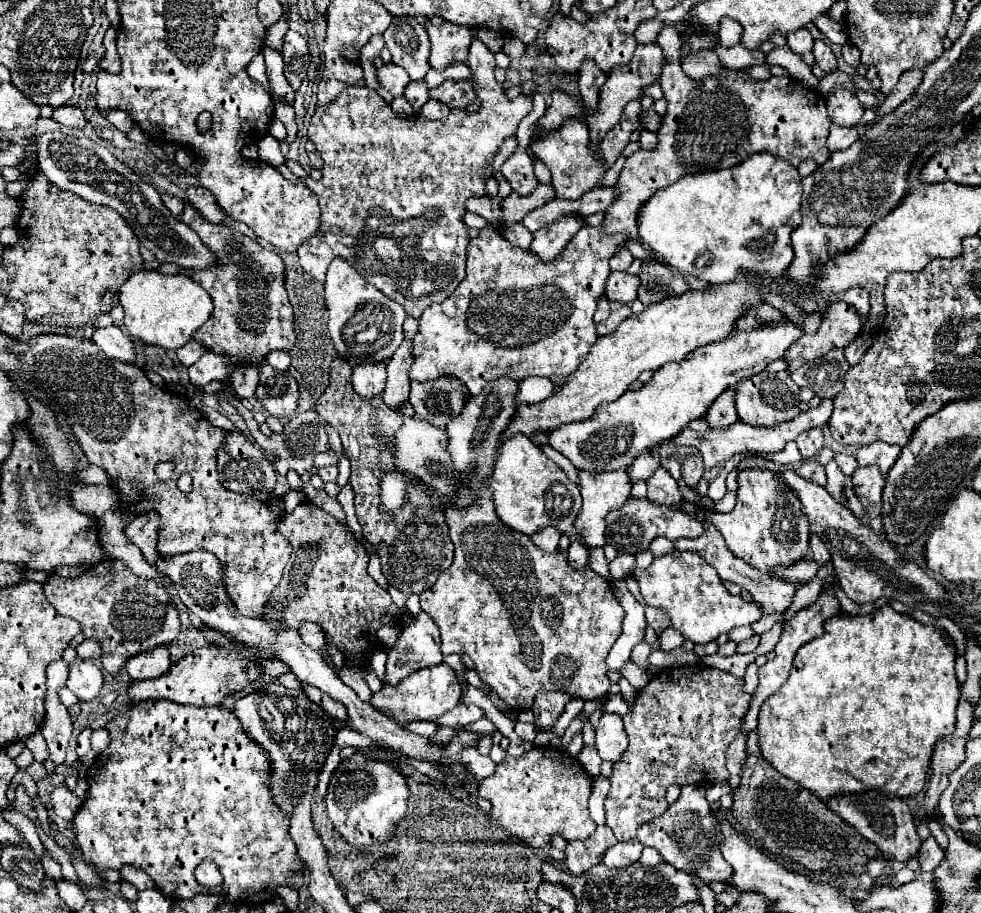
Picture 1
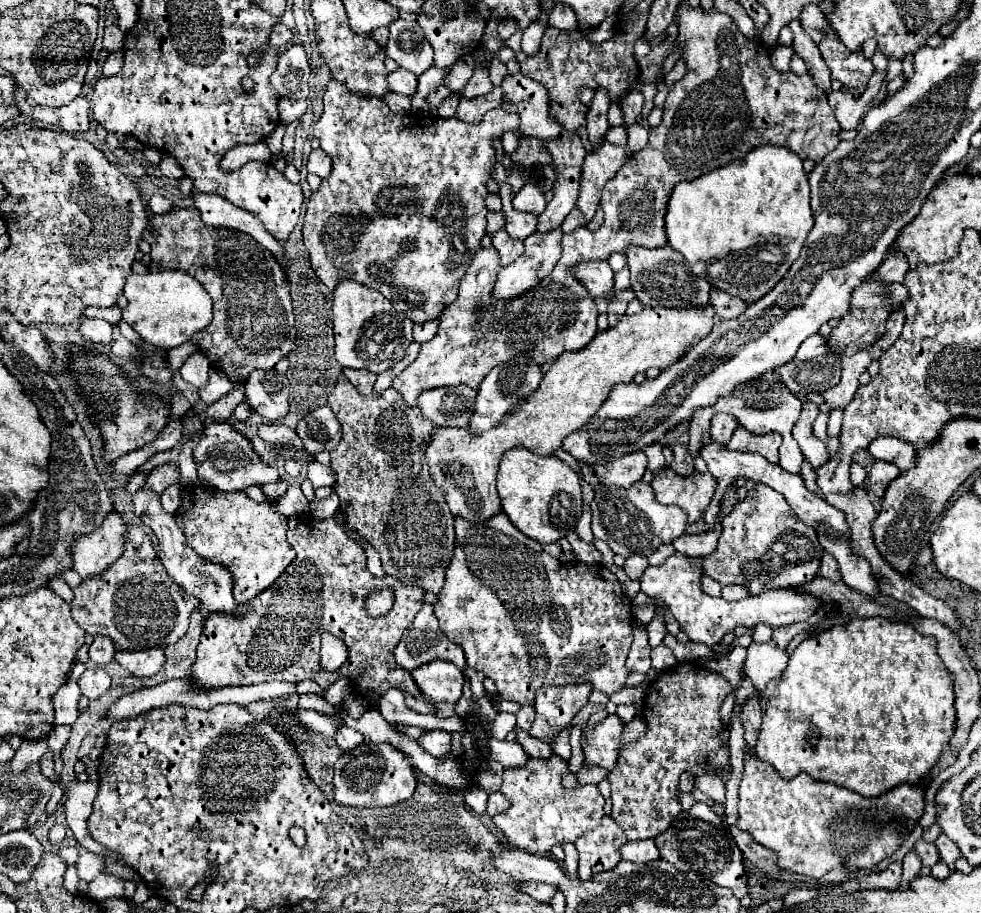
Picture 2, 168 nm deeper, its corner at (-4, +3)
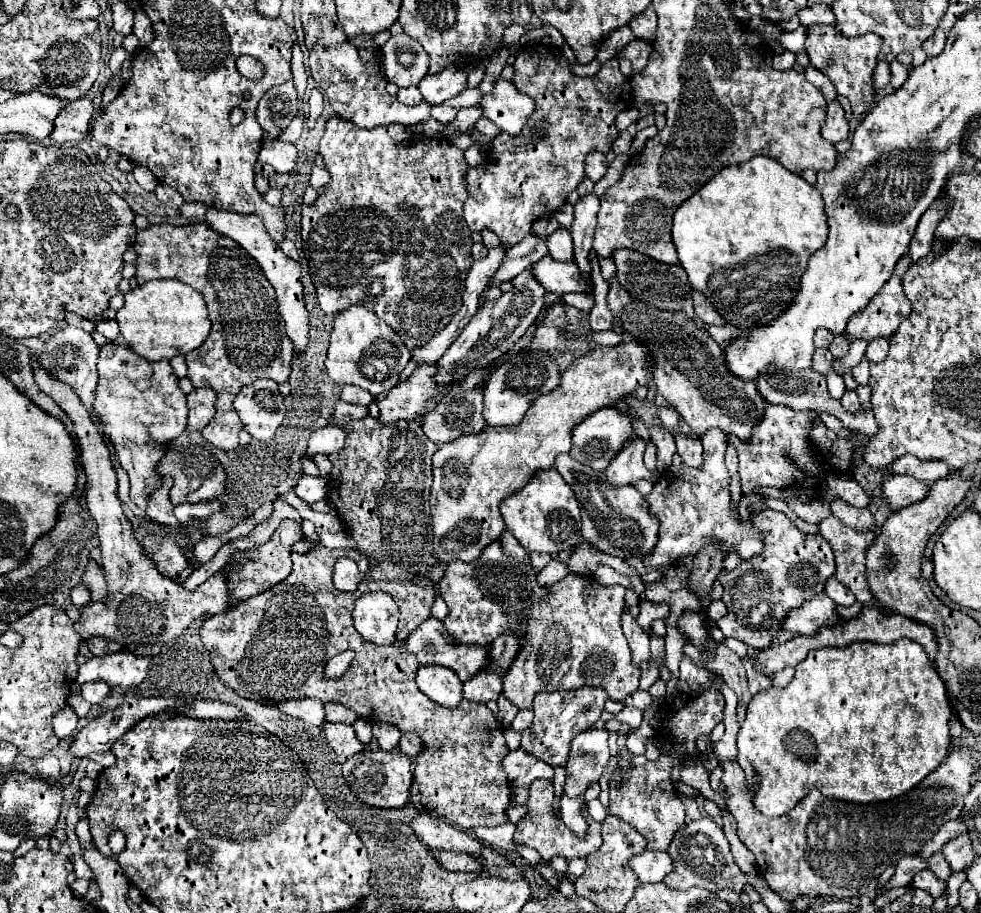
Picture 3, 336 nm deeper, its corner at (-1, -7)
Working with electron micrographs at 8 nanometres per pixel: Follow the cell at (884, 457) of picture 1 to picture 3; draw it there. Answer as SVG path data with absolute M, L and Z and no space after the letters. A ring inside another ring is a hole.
M902 455L898 459L894 459L886 471L890 475L912 475L914 479L920 481L934 481L934 479L942 479L950 473L950 467L944 461L922 461L914 455Z

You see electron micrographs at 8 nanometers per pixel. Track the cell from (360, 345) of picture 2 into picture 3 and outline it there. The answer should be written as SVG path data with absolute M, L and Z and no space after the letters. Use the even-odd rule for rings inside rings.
M354 305L336 315L326 357L328 375L336 383L358 385L376 397L378 393L390 391L394 387L400 371L406 367L408 361L410 351L406 343L402 343L400 335L390 329L388 323L382 323L382 319L374 315L374 311L362 305Z

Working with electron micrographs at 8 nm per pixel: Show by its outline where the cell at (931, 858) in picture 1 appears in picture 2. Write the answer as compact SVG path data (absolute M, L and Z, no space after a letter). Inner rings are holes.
M939 835L939 839L935 841L935 845L937 845L939 853L941 853L941 861L947 863L947 865L951 865L951 863L955 863L959 857L963 857L961 851L959 851L959 847L957 847L949 837L945 837L945 835Z

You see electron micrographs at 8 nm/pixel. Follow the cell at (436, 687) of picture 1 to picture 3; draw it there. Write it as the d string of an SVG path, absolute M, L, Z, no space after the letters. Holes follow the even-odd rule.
M420 667L416 683L426 697L442 707L458 707L462 701L462 681L448 667Z

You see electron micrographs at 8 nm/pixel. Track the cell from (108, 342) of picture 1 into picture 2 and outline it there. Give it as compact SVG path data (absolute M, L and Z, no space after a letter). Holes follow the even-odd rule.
M85 319L81 325L79 325L79 333L81 337L91 343L91 345L107 345L111 341L111 333L113 333L113 327L111 323L107 321L101 321L101 319Z

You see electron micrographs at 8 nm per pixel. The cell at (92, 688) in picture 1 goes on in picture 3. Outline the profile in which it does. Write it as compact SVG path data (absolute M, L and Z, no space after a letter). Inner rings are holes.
M92 681L92 683L86 683L82 685L82 697L92 703L92 705L98 705L102 703L102 699L110 693L110 685L104 683L104 681Z

